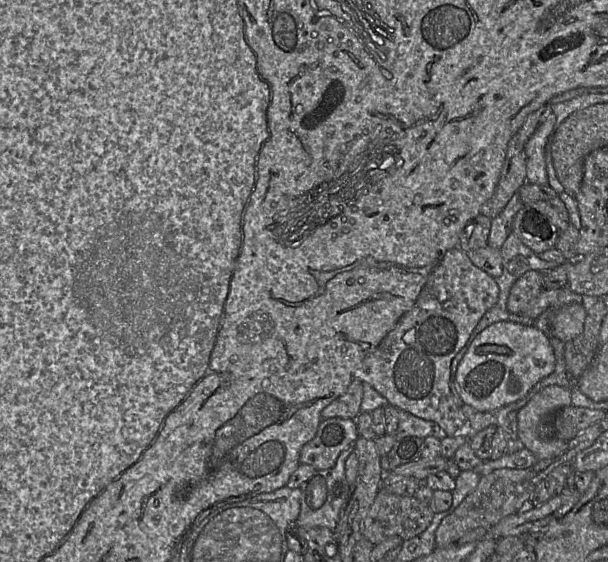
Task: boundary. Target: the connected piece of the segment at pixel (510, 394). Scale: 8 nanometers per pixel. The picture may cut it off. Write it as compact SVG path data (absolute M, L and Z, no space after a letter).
M499 321L481 331L460 361L456 380L463 401L476 411L492 411L515 402L555 369L548 337L533 325Z

